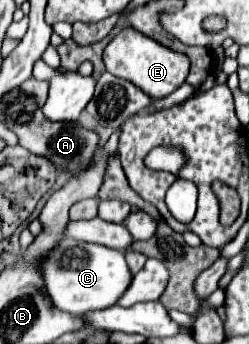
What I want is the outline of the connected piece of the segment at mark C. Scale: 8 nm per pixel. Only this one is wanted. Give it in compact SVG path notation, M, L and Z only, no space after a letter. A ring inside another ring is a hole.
M64 238L44 260L44 284L52 304L68 314L84 316L92 310L114 306L132 282L132 272L120 250Z

